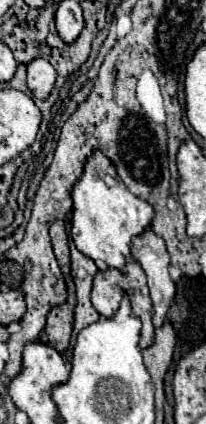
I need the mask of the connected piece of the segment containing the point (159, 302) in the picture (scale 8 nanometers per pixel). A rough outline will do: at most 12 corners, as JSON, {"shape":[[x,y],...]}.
{"shape":[[150,228],[132,240],[148,276],[154,326],[166,322],[176,284],[166,244]]}

